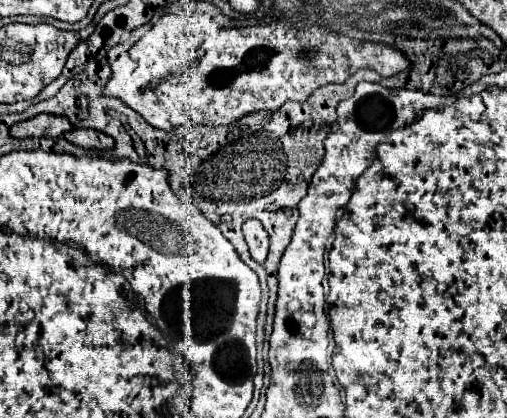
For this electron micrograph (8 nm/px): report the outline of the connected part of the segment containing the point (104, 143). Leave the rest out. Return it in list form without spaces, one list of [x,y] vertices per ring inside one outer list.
[[[73,129],[63,135],[67,141],[83,147],[83,149],[113,149],[115,141],[95,129]]]

